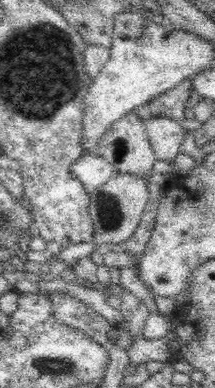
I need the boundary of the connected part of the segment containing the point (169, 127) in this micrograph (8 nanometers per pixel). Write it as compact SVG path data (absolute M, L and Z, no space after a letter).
M159 116L144 121L145 130L157 159L172 160L179 153L185 128L170 117Z

